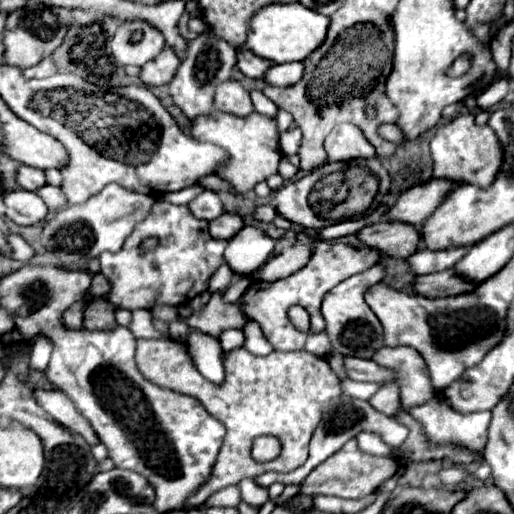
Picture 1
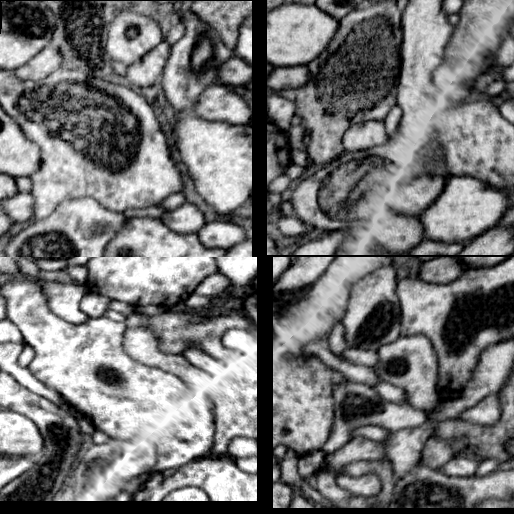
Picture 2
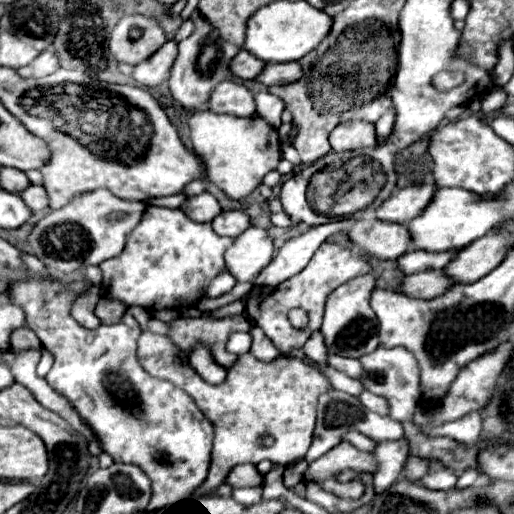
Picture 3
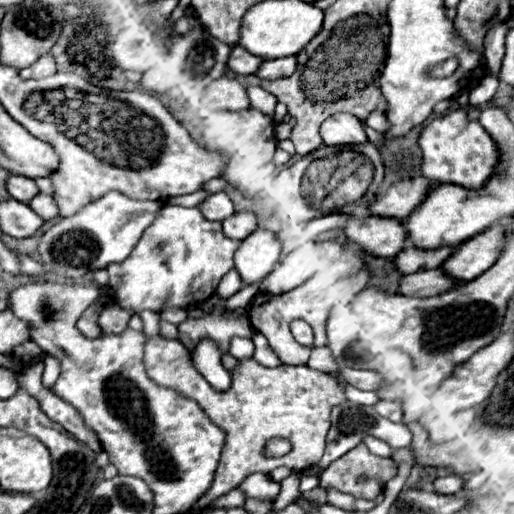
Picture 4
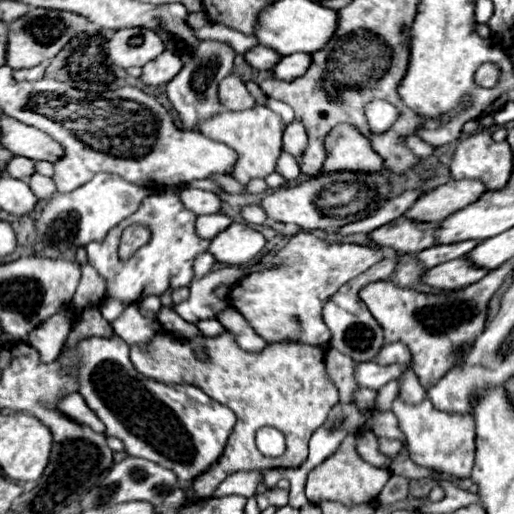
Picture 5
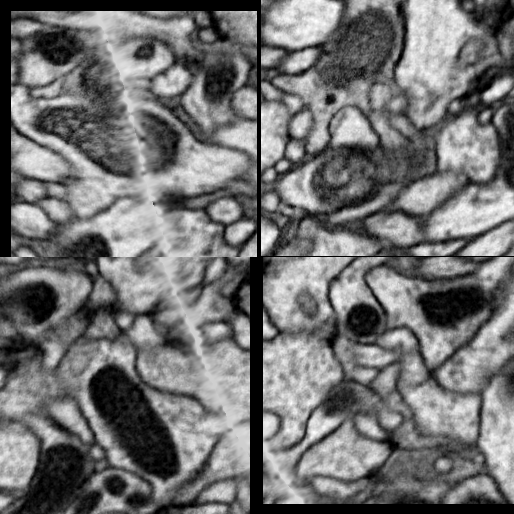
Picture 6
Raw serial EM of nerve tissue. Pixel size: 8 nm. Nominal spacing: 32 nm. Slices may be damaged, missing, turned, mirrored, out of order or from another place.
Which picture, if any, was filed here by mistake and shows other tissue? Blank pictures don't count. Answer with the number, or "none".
none

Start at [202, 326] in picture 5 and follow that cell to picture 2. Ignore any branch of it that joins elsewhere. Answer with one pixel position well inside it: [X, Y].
[239, 341]

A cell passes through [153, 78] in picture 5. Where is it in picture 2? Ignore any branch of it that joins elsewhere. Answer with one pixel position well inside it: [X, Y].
[149, 71]

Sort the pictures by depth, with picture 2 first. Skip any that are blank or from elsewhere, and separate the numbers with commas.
2, 3, 4, 1, 6, 5

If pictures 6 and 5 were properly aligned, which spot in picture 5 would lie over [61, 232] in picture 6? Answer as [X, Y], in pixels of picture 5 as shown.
[39, 206]

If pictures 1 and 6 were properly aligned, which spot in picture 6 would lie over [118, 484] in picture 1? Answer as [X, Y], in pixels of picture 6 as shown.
[112, 482]

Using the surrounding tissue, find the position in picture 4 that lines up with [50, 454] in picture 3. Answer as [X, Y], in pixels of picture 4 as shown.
[54, 465]

